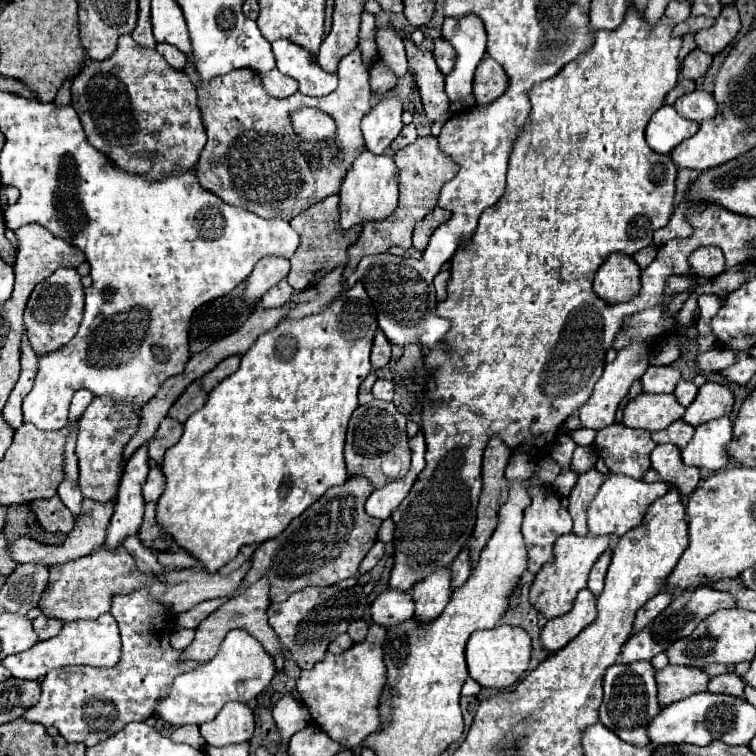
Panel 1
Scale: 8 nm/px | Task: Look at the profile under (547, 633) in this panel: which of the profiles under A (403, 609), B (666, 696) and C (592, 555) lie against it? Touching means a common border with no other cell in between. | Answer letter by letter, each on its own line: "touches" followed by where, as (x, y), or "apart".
A: apart
B: apart
C: touches (571, 606)

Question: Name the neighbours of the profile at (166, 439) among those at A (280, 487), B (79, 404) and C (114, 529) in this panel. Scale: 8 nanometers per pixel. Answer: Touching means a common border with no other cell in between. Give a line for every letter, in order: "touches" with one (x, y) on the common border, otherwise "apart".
A: touches (172, 445)
B: apart
C: touches (147, 450)

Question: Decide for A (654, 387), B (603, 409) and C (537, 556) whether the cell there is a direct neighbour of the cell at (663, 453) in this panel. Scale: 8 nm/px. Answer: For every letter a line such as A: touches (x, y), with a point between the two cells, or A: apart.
A: apart
B: apart
C: apart

